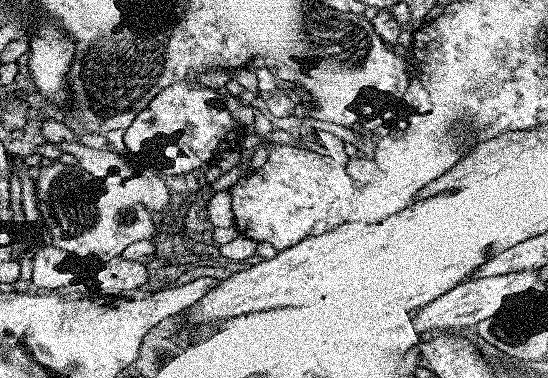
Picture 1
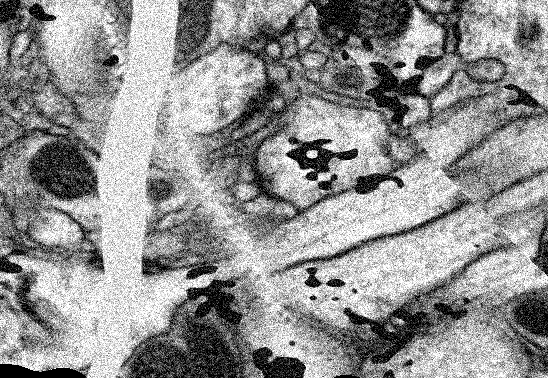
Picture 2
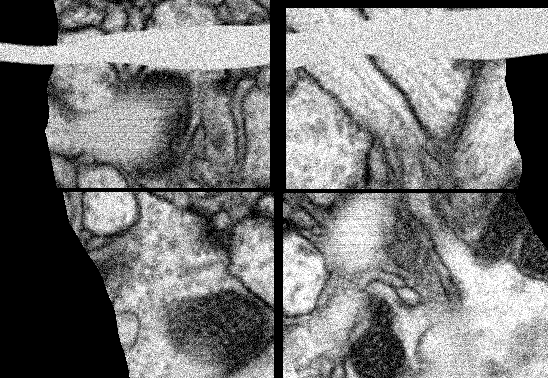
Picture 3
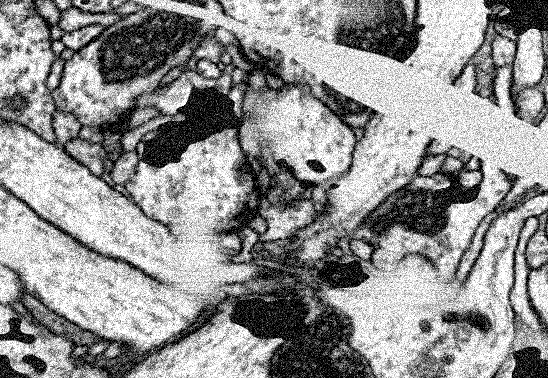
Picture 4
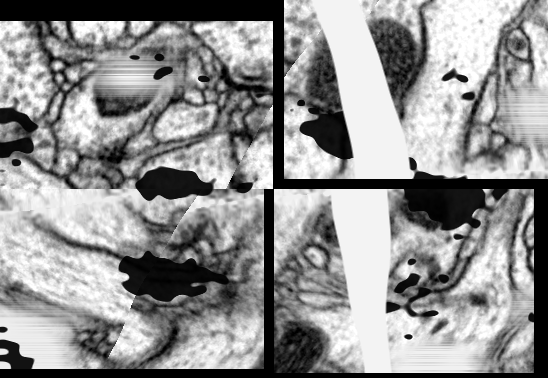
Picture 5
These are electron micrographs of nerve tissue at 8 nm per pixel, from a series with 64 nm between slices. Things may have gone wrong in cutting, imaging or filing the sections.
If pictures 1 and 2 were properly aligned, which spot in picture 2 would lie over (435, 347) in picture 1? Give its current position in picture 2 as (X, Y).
(456, 330)

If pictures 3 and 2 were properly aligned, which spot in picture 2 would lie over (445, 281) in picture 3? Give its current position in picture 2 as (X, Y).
(165, 263)

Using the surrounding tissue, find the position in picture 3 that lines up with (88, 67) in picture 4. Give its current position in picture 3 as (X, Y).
(166, 23)

